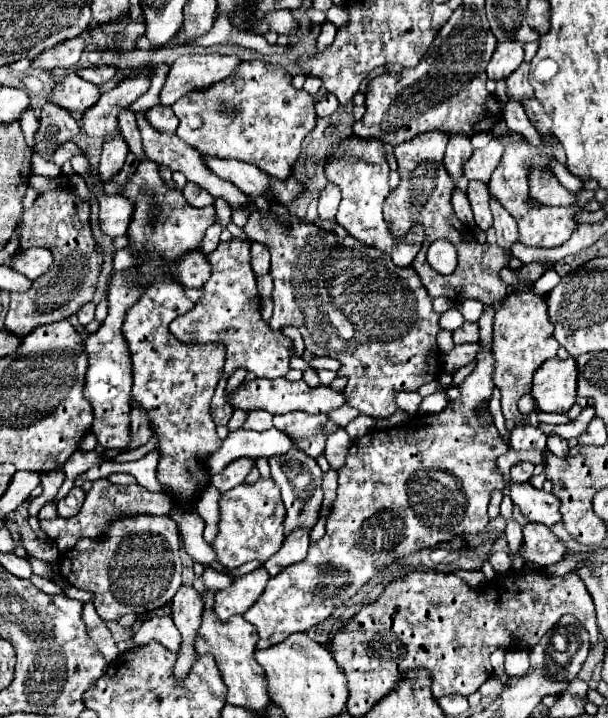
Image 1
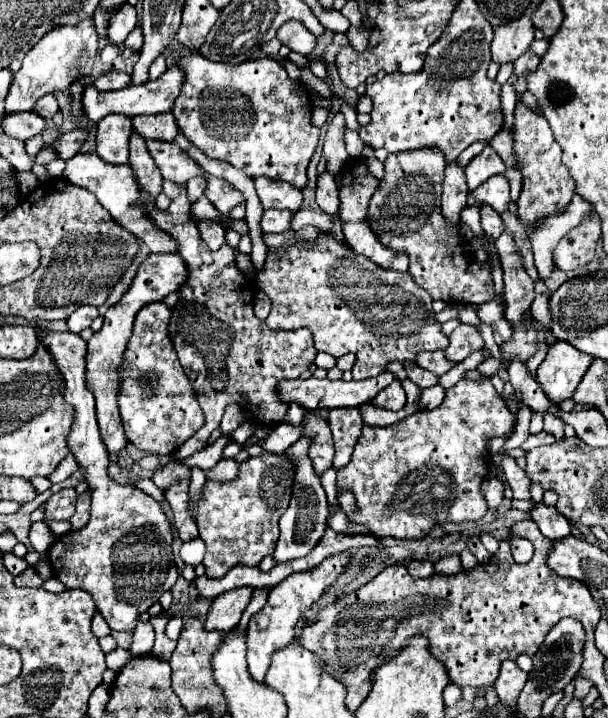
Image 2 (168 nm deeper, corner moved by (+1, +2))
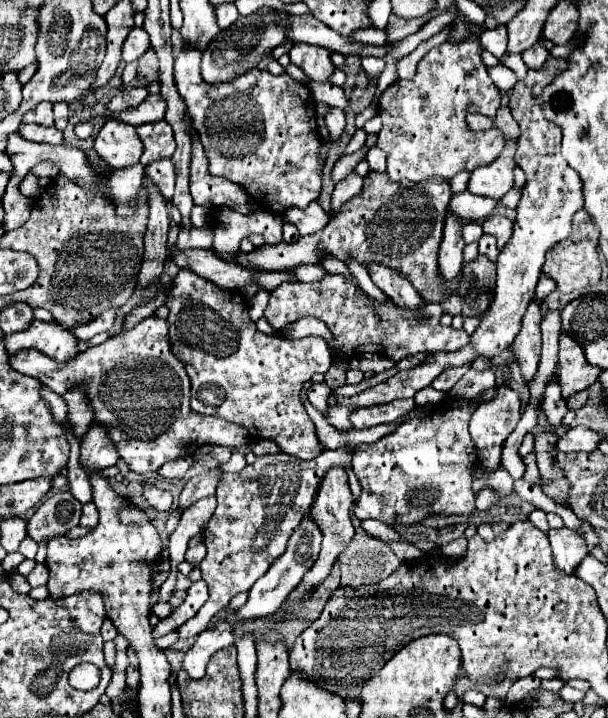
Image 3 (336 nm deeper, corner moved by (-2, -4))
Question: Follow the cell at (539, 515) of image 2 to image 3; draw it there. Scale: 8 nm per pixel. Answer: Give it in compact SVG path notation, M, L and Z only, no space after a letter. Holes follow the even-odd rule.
M550 529L548 533L550 545L552 545L552 557L556 561L556 567L562 573L574 575L576 565L588 555L588 549L584 545L584 539L572 531L572 529Z

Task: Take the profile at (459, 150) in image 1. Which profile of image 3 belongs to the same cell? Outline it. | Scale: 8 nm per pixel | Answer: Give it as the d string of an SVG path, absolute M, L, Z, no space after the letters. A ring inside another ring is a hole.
M448 215L446 225L444 225L444 237L440 243L440 253L438 253L438 273L440 277L444 277L444 281L452 281L462 271L464 245L466 243L462 239L460 221Z

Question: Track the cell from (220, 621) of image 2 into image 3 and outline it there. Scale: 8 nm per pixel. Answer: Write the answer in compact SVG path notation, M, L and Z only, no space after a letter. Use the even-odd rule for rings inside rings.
M220 621L218 625L206 629L204 633L198 635L198 639L194 641L194 645L188 649L186 657L184 657L184 663L182 663L182 669L188 673L190 679L200 679L204 677L206 673L206 665L210 661L210 657L232 645L234 643L234 635L232 635L232 627L224 621Z

